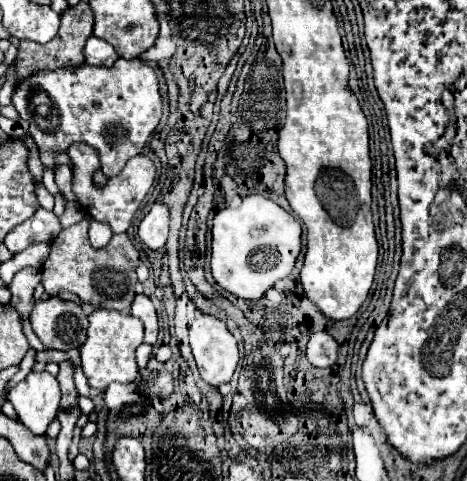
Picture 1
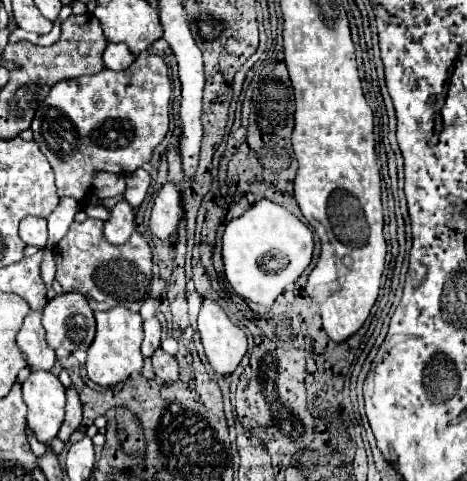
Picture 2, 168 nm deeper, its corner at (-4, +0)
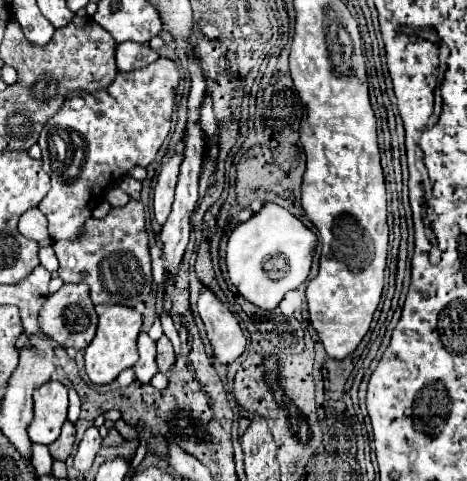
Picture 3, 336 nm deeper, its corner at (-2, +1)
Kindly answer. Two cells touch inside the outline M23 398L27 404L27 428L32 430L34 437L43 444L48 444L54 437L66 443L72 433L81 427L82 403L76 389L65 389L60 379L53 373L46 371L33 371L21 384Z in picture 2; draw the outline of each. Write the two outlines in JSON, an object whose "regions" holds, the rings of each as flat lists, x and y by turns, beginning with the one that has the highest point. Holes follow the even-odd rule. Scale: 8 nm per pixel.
{"regions":[[[33,371,21,384,27,404,27,428,43,444,57,437,65,418,66,389,53,373]],[[73,387,66,389,65,418,62,427,58,431,57,438,66,443,70,440,72,433,81,427,82,403,76,389]]]}

